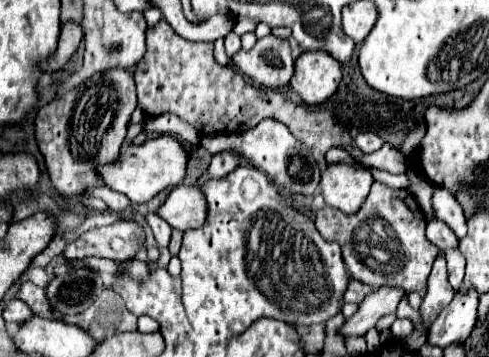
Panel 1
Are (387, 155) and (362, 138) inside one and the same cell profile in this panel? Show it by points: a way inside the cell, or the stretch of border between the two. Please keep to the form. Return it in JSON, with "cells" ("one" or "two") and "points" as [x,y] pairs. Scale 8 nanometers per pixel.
{"cells":"two","points":[[354,146],[358,148],[358,150],[360,150],[362,154],[371,154],[375,151],[378,151],[384,145],[384,142]]}

